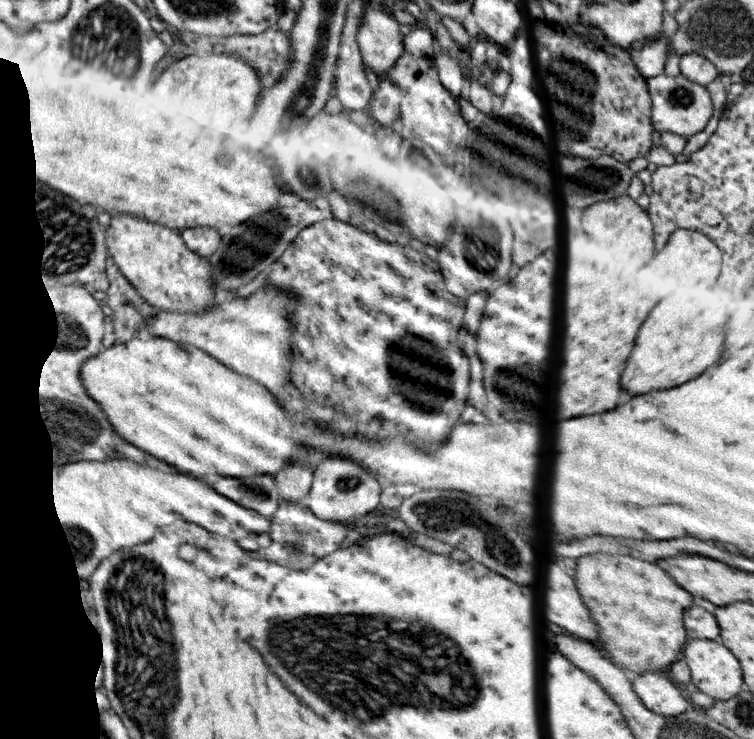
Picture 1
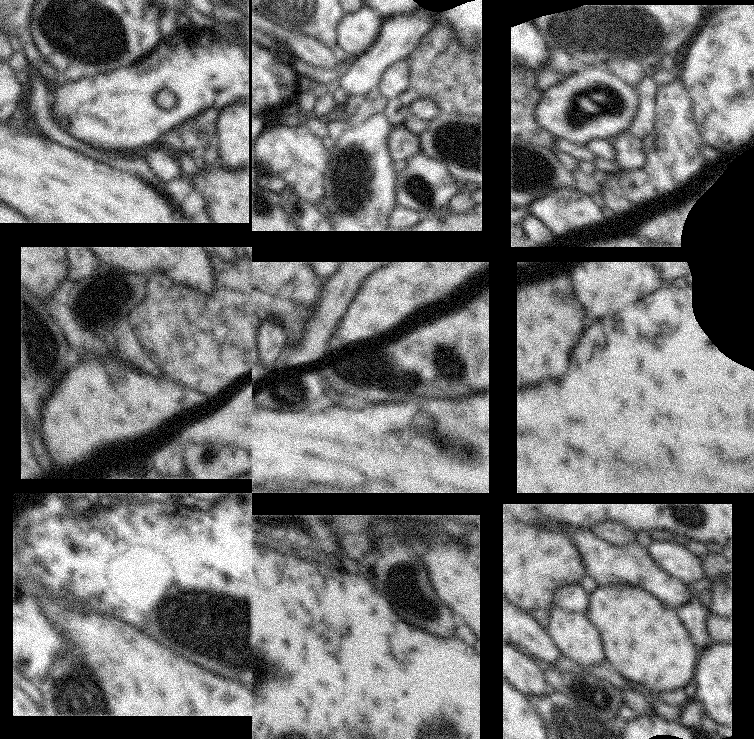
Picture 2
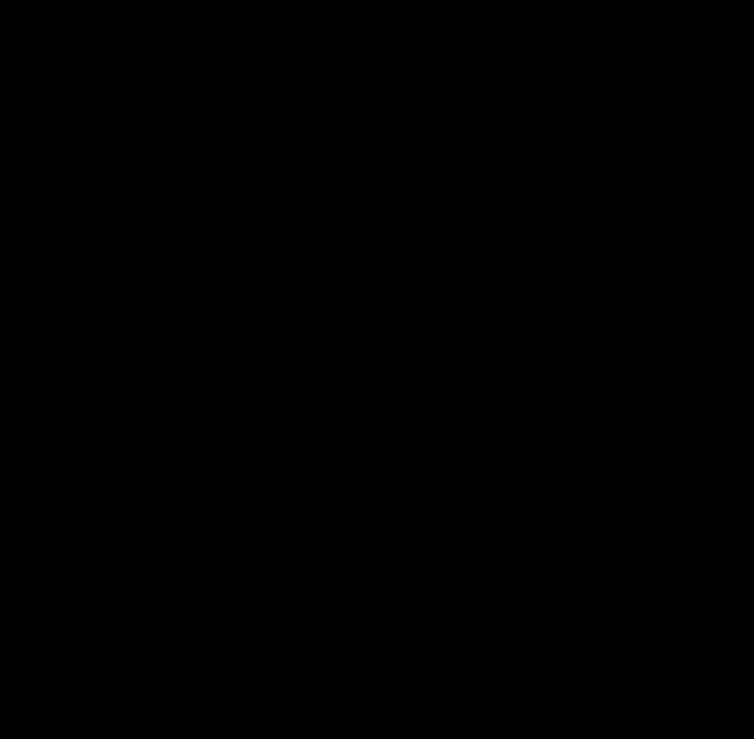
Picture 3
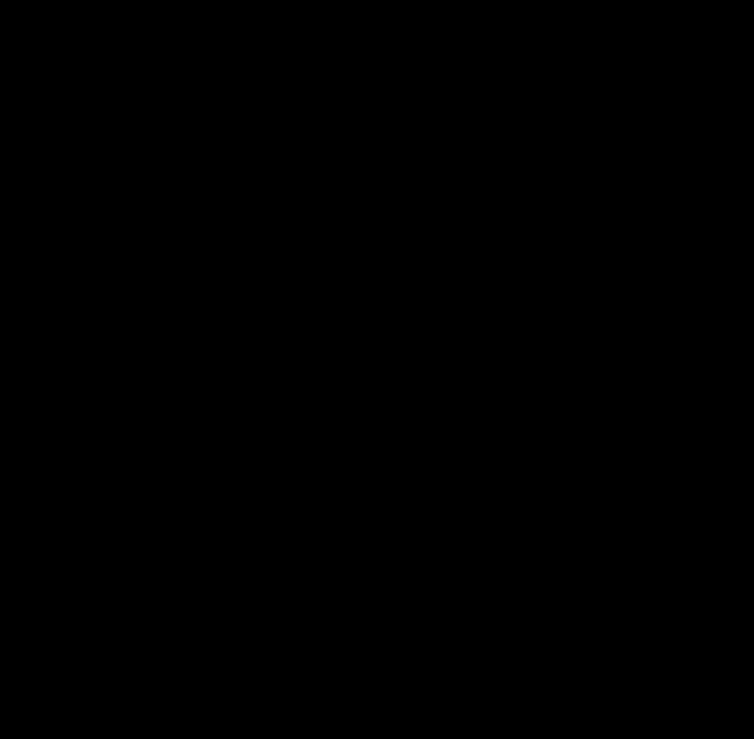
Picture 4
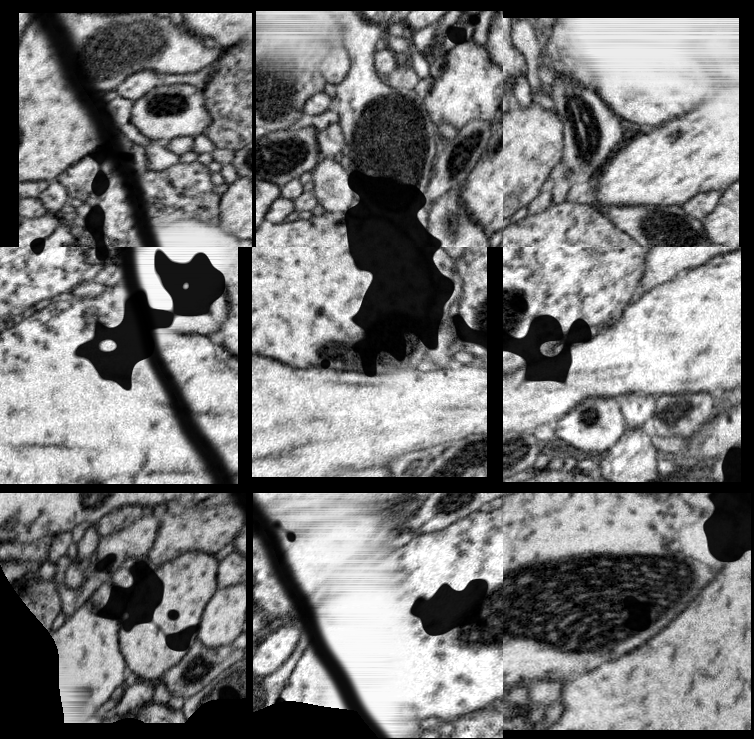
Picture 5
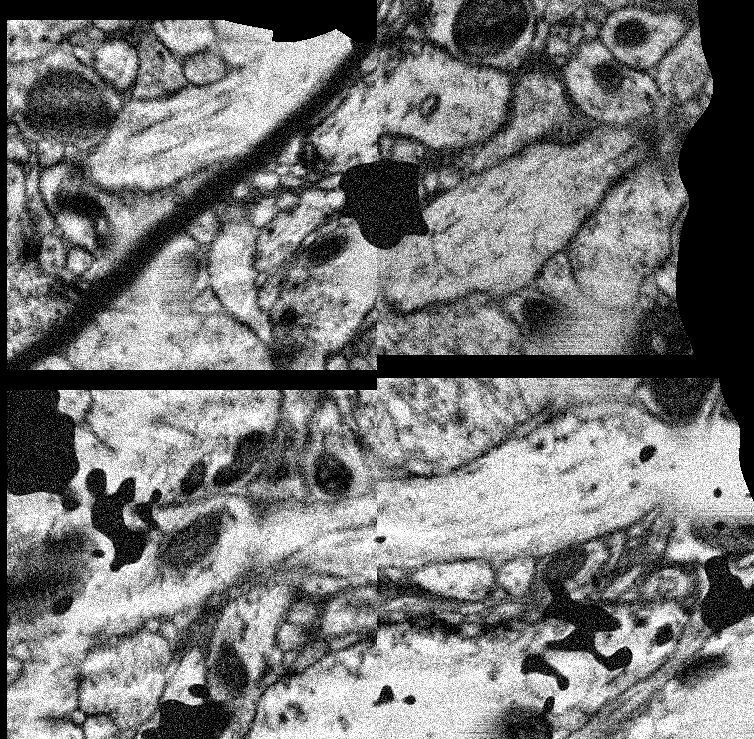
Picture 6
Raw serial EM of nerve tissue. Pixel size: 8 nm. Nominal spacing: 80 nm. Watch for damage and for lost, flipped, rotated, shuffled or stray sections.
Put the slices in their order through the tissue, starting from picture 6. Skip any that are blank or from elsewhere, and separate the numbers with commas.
6, 2, 5, 1

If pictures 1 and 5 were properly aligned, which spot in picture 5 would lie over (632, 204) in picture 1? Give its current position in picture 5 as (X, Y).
(237, 187)

